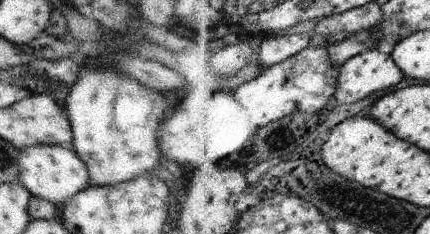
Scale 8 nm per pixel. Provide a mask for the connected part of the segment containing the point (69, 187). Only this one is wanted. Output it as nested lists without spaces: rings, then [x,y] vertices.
[[[37,145],[22,148],[18,156],[19,174],[17,180],[32,194],[53,204],[67,204],[78,192],[90,184],[88,166],[73,150],[61,145]]]

